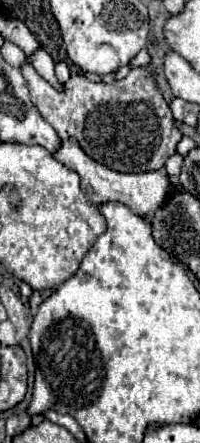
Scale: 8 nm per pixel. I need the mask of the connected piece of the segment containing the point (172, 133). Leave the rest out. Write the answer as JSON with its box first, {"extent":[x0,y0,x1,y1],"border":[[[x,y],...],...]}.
{"extent":[20,61,182,173],"border":[[[28,61],[20,71],[28,83],[32,103],[54,127],[58,137],[62,141],[68,137],[76,139],[96,163],[120,173],[144,173],[162,169],[166,159],[176,153],[182,133],[174,127],[172,111],[146,69],[136,67],[126,79],[110,85],[92,83],[84,75],[72,75],[70,81],[64,83],[66,91],[56,91]]]}

